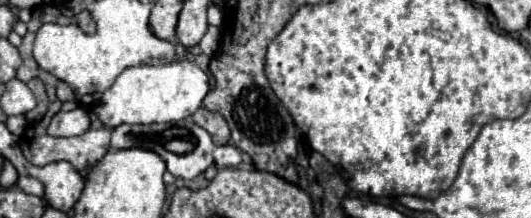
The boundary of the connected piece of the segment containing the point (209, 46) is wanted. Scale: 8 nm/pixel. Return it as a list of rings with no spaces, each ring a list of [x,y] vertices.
[[[209,27],[209,31],[207,31],[207,35],[201,39],[201,43],[199,43],[199,47],[201,47],[201,53],[205,53],[207,57],[215,57],[217,55],[217,51],[221,49],[221,45],[219,45],[219,29],[217,27]]]

